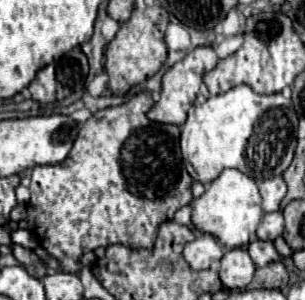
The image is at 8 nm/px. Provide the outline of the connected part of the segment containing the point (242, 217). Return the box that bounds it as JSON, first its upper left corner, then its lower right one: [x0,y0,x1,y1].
[192,169,262,249]

